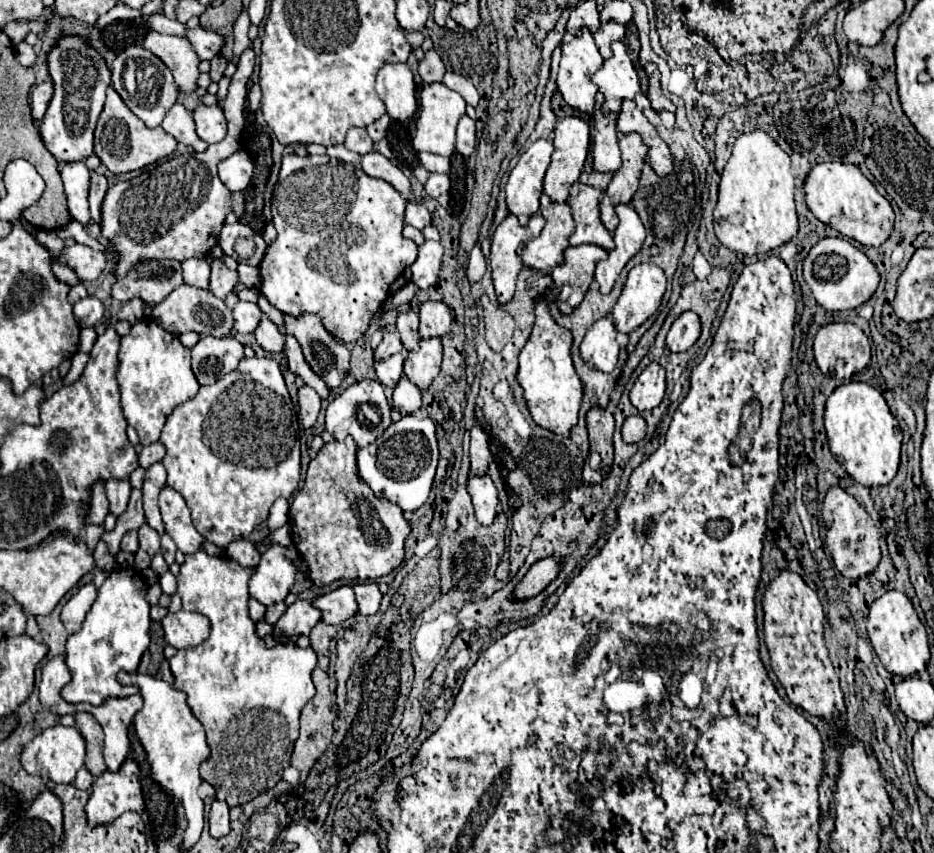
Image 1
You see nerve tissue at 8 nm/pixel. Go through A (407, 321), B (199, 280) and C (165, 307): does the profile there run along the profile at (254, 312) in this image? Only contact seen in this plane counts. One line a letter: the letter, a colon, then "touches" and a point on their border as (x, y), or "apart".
A: apart
B: apart
C: touches (234, 320)

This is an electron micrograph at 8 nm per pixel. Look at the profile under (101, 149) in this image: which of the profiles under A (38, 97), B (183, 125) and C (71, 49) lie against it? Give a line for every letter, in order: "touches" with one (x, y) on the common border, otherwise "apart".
A: apart
B: touches (169, 133)
C: touches (98, 117)

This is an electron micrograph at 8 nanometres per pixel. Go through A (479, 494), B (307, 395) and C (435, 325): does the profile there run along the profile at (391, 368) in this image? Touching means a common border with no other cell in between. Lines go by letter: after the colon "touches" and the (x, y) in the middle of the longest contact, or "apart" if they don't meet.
A: apart
B: apart
C: apart

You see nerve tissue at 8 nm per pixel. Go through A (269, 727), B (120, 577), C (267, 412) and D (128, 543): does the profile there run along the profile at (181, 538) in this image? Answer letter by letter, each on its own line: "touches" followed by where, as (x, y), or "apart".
A: touches (194, 552)
B: apart
C: touches (188, 510)
D: apart

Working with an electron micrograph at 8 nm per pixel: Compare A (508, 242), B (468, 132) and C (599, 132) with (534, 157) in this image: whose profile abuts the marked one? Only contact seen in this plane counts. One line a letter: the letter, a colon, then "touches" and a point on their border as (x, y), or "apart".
A: touches (518, 219)
B: apart
C: apart

